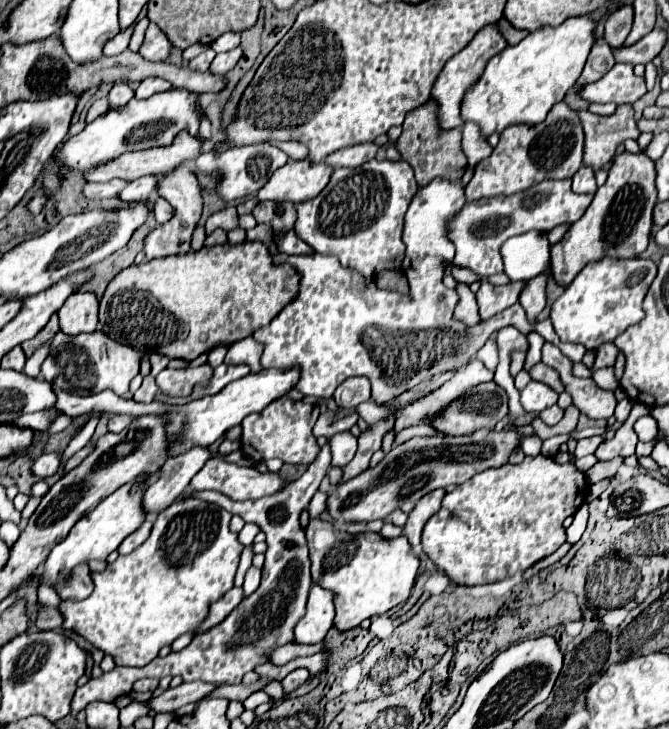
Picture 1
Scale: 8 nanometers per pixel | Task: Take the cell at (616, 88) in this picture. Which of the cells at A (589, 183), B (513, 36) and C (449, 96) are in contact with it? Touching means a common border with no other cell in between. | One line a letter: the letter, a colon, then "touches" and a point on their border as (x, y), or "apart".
A: apart
B: apart
C: apart

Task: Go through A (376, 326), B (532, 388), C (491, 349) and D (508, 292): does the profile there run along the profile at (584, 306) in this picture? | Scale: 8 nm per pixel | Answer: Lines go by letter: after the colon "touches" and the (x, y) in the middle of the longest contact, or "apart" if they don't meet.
A: touches (561, 338)
B: apart
C: apart
D: apart

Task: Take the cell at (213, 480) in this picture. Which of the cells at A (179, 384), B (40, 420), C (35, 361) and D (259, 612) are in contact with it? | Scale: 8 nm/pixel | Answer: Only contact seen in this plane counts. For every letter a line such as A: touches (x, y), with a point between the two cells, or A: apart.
A: apart
B: apart
C: apart
D: touches (239, 500)

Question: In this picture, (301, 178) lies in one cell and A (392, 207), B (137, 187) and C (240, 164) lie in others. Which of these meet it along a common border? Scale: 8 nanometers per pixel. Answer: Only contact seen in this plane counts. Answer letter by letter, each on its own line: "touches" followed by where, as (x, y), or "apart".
A: touches (319, 192)
B: apart
C: touches (271, 175)

